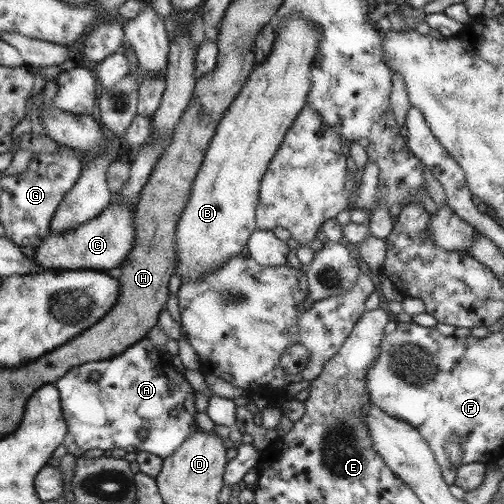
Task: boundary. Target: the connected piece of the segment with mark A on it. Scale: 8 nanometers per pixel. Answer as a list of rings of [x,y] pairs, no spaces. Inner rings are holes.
[[[146,336],[113,358],[71,367],[53,384],[60,396],[63,420],[67,427],[62,444],[67,453],[74,457],[81,457],[90,448],[102,451],[121,448],[125,452],[149,453],[162,459],[173,454],[188,434],[199,429],[194,419],[194,390],[185,381],[183,374],[175,371],[171,362],[160,356]],[[91,372],[99,372],[96,382],[89,381]],[[140,428],[148,430],[145,440],[137,438],[136,432]]]

